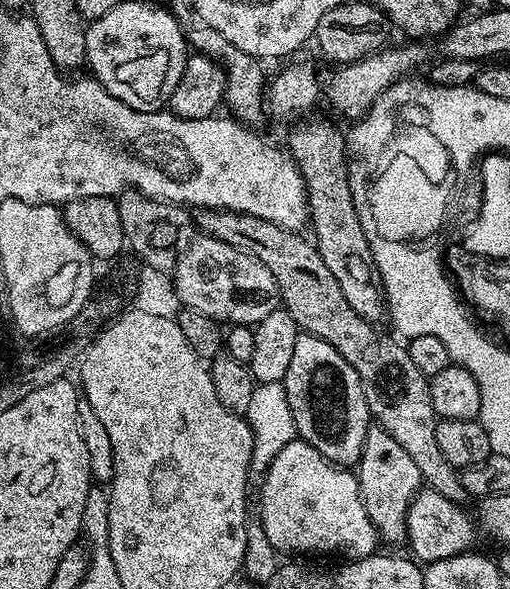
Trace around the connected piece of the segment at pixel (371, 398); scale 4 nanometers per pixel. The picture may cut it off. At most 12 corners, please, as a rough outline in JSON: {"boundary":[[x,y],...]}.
{"boundary":[[203,210],[203,232],[257,257],[297,330],[358,371],[371,420],[421,482],[467,502],[438,448],[429,378],[350,307],[315,244]]}

